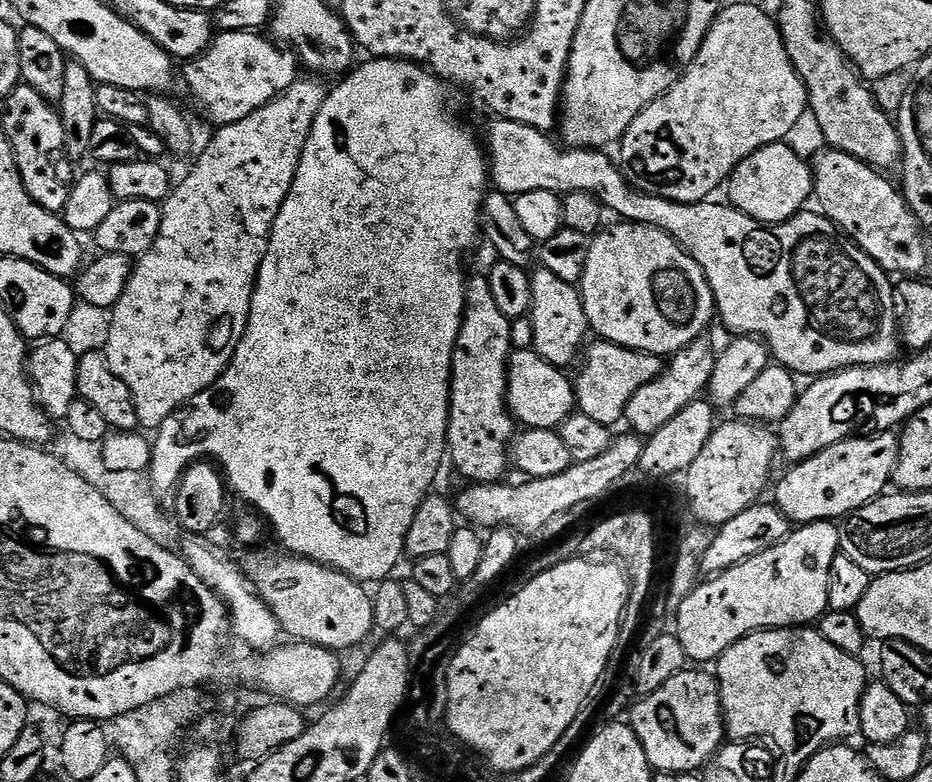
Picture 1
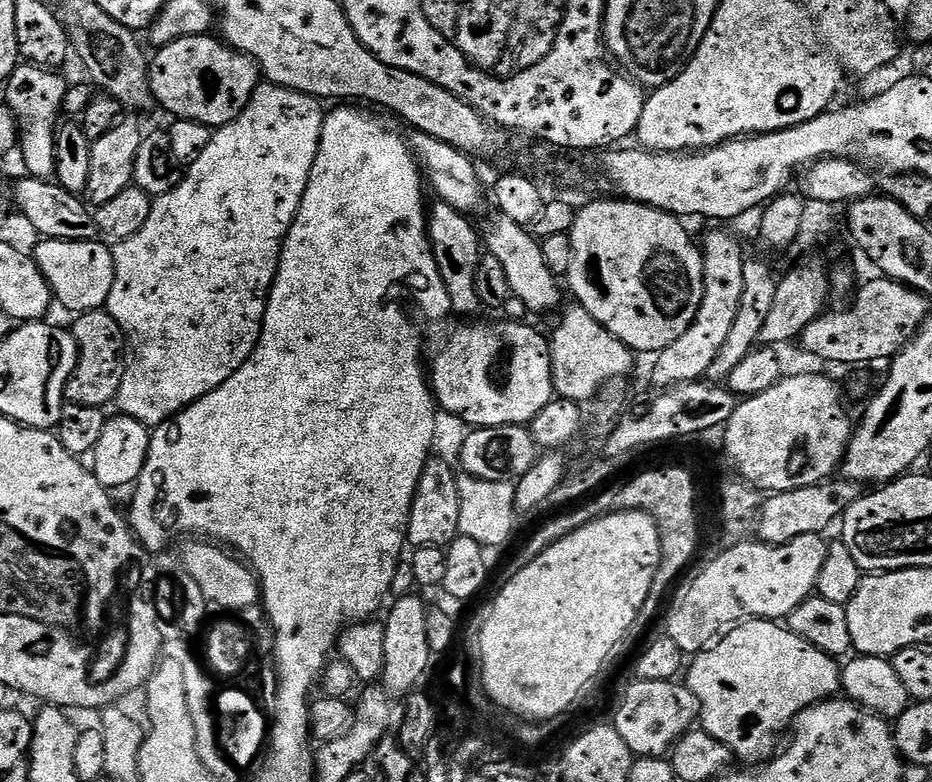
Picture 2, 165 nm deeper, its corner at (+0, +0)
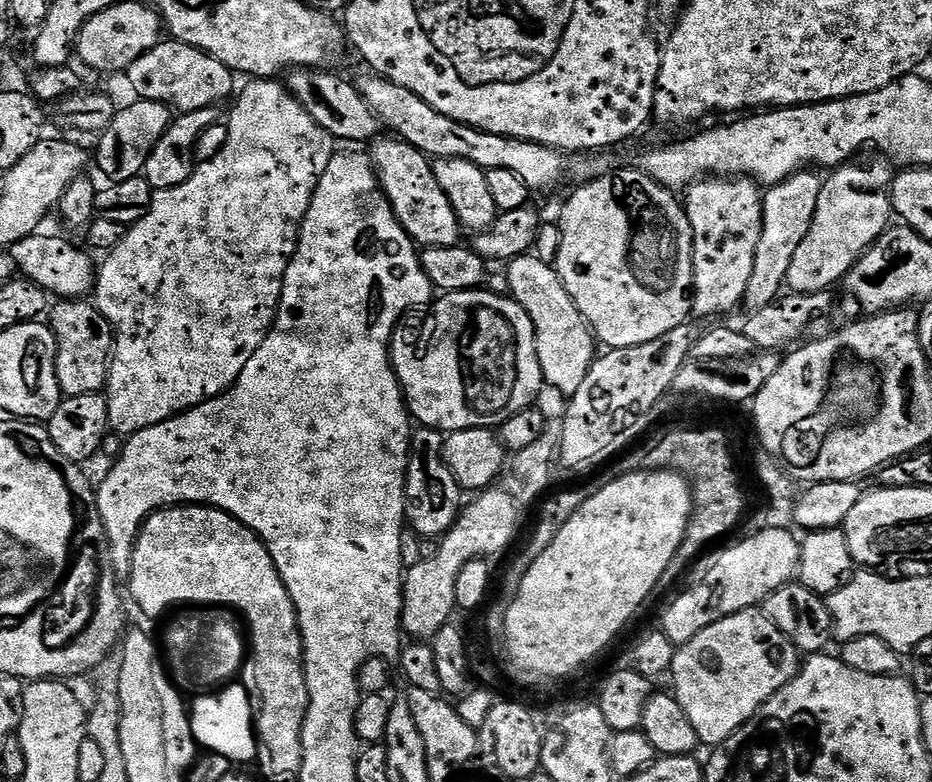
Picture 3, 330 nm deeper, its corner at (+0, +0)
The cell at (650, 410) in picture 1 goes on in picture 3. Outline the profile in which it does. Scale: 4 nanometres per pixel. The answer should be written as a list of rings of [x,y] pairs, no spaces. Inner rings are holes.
[[[700,178],[688,185],[682,203],[692,231],[692,310],[700,316],[720,316],[731,308],[740,308],[750,274],[754,274],[754,254],[758,254],[758,238],[762,234],[762,206],[764,197],[761,185],[747,178]]]

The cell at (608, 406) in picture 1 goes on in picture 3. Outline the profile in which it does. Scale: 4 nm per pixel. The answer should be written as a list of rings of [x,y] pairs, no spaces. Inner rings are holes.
[[[536,255],[520,256],[511,261],[506,273],[510,280],[511,299],[530,314],[530,322],[536,331],[538,362],[542,366],[545,385],[549,389],[557,388],[564,398],[571,398],[578,386],[586,382],[586,374],[598,355],[598,341],[588,321],[578,310],[574,298],[570,298],[555,267],[542,262]]]

